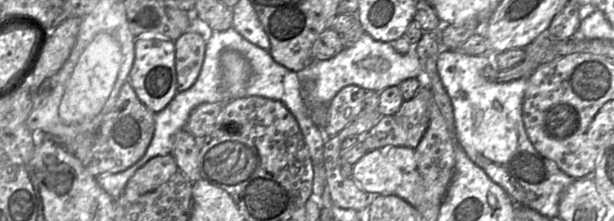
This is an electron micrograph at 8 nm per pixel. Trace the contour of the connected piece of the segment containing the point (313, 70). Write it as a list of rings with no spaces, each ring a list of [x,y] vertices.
[[[364,33],[351,47],[344,48],[328,60],[312,60],[305,69],[297,73],[304,89],[308,90],[310,101],[328,105],[337,93],[348,85],[379,93],[388,87],[399,86],[409,78],[418,78],[423,82],[422,68],[417,61],[417,57],[397,53],[392,43],[377,41]]]

